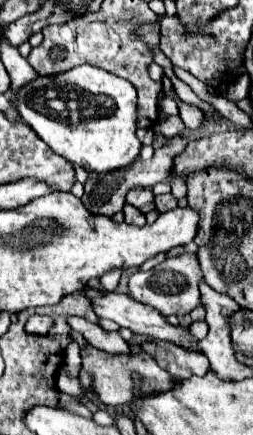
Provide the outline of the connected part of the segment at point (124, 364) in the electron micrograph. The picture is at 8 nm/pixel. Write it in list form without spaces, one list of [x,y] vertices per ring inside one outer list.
[[[86,343],[80,349],[80,357],[82,357],[82,371],[92,373],[92,391],[94,395],[104,403],[104,405],[128,405],[128,401],[132,401],[132,379],[130,373],[136,371],[144,377],[144,385],[142,389],[168,389],[168,385],[172,385],[174,377],[168,375],[164,369],[160,369],[156,365],[156,361],[152,357],[148,357],[146,353],[106,353],[102,349],[92,347],[90,343]]]

